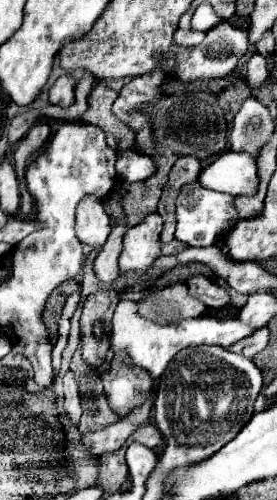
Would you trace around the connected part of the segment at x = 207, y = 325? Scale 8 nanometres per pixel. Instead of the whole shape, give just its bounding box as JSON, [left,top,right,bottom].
[110,298,258,378]

